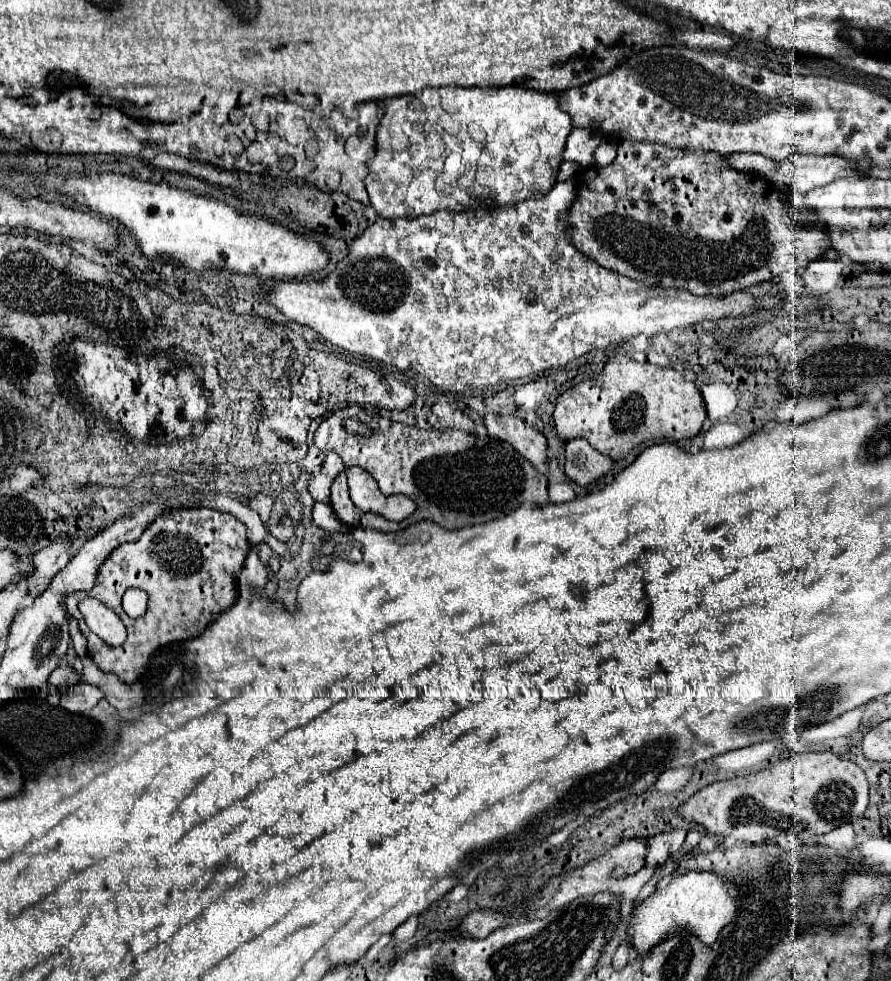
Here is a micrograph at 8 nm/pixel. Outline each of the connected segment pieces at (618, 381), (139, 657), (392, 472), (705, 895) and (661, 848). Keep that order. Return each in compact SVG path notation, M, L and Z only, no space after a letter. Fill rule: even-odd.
M617 354L605 364L599 378L583 380L577 386L565 390L557 398L553 420L561 440L567 442L575 438L585 438L595 450L607 454L613 460L623 460L633 446L645 442L645 432L647 432L647 440L695 438L701 432L705 420L705 404L695 382L687 380L681 372L673 368L661 368L651 362L637 362L625 354Z
M175 508L165 512L137 542L127 542L113 550L105 560L105 566L101 566L93 590L75 592L67 598L67 610L77 618L79 628L87 638L87 652L93 662L101 670L117 674L123 682L135 684L145 674L149 654L157 650L157 644L163 646L167 642L191 640L221 612L233 606L237 598L235 580L247 552L247 528L229 512L213 508ZM127 588L141 588L149 594L149 606L141 618L133 620L121 608L121 598ZM87 596L101 600L123 620L127 628L127 640L123 646L110 646L89 630L77 608L79 600Z
M347 406L327 416L315 432L315 444L321 450L337 452L343 458L345 468L359 466L369 472L377 480L379 490L385 496L405 494L417 504L417 510L403 522L389 522L379 514L361 512L351 502L347 490L347 476L345 472L341 472L331 486L331 506L337 518L353 528L373 528L381 532L397 532L421 520L431 520L447 530L455 530L495 520L515 510L523 502L549 502L547 478L539 474L535 466L507 442L501 442L497 438L485 438L481 442L477 440L475 446L465 452L431 456L431 440L441 440L441 432L419 430L415 426L393 422L385 416L369 414L359 406ZM349 416L367 422L371 428L375 428L375 434L369 438L357 438L347 434L343 428L343 420Z
M687 872L683 876L675 876L667 886L657 888L655 894L651 894L637 908L631 908L625 934L631 938L631 944L637 952L653 948L677 928L687 928L697 934L705 944L713 944L717 940L719 930L727 926L737 912L737 894L739 890L735 886L729 886L725 878L717 878L717 874Z
M667 828L661 834L655 834L649 842L649 856L645 858L645 864L651 868L659 866L669 854L681 850L685 836L687 836L685 828Z

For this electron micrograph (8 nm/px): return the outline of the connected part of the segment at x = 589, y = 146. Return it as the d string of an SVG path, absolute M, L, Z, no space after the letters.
M573 130L567 138L563 158L577 162L581 166L591 166L593 164L593 150L599 146L601 138L593 134L591 130Z

